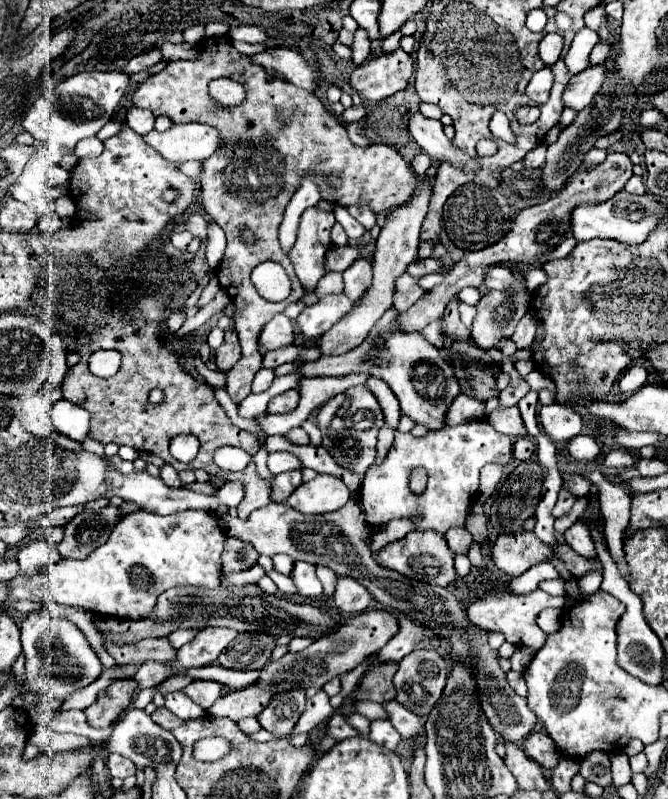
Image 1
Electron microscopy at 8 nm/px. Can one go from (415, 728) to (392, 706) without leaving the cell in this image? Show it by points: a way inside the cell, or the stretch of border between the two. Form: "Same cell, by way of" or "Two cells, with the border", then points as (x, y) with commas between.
Same cell, by way of (412, 722)

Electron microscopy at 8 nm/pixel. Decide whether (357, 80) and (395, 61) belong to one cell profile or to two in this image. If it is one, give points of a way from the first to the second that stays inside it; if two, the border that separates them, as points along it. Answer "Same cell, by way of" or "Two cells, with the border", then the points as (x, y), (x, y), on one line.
Same cell, by way of (378, 78)

